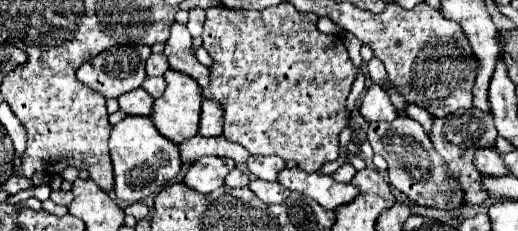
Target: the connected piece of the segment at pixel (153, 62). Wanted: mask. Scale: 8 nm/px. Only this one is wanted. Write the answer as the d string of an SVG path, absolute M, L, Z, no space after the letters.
M154 53L150 55L150 59L146 63L148 75L164 75L168 69L170 69L170 65L168 65L168 59L164 57L164 53L162 55L154 55Z

